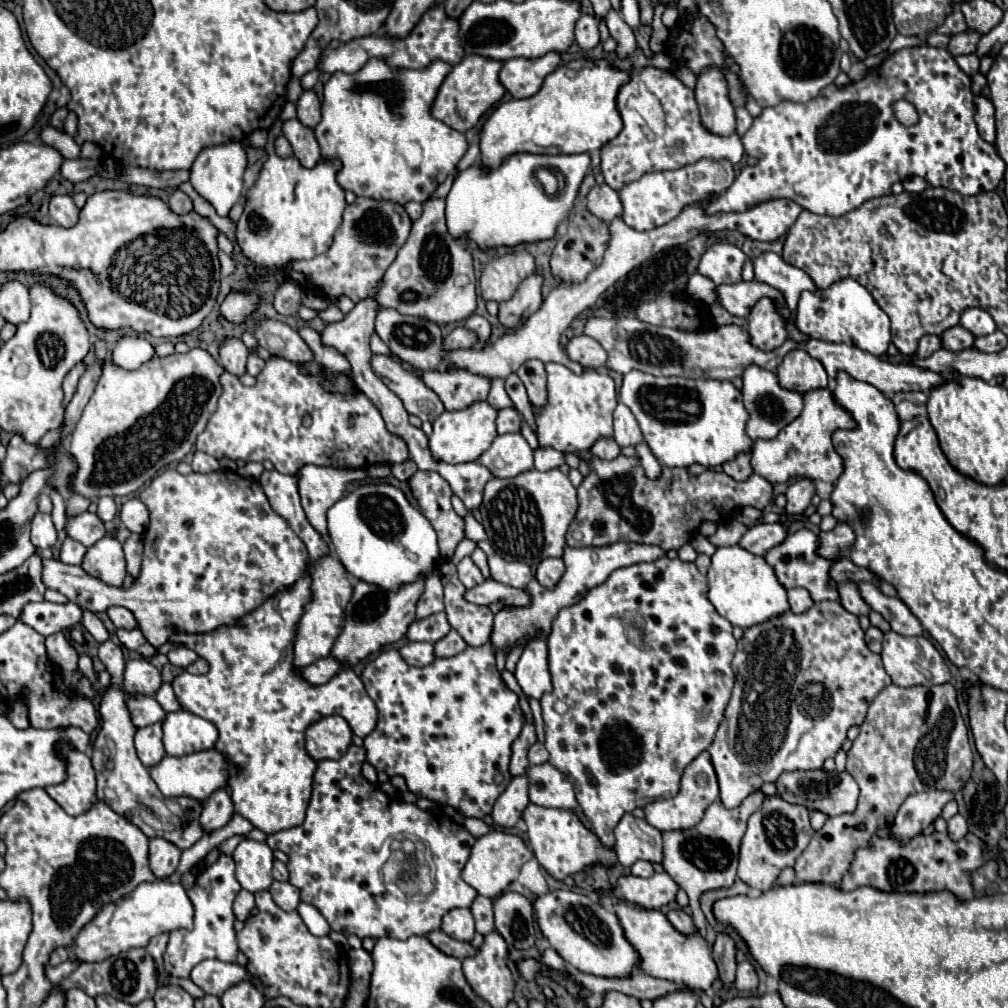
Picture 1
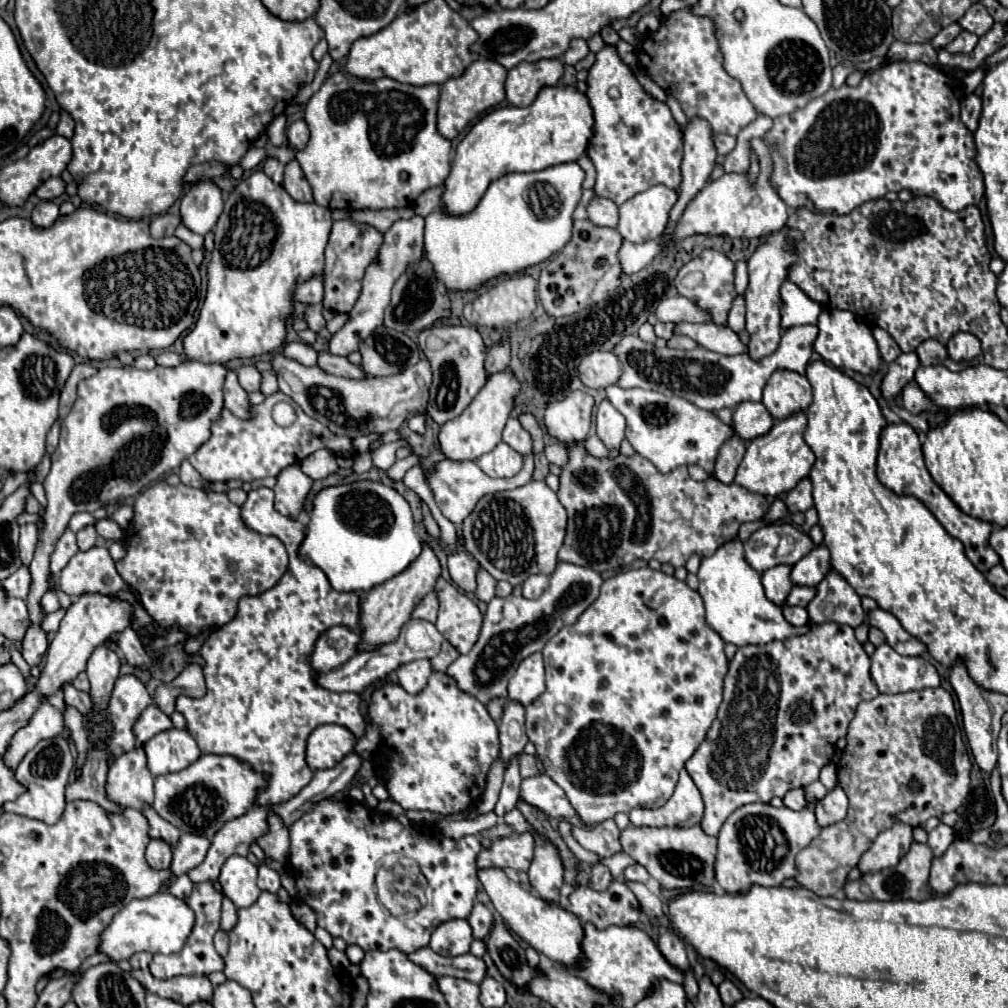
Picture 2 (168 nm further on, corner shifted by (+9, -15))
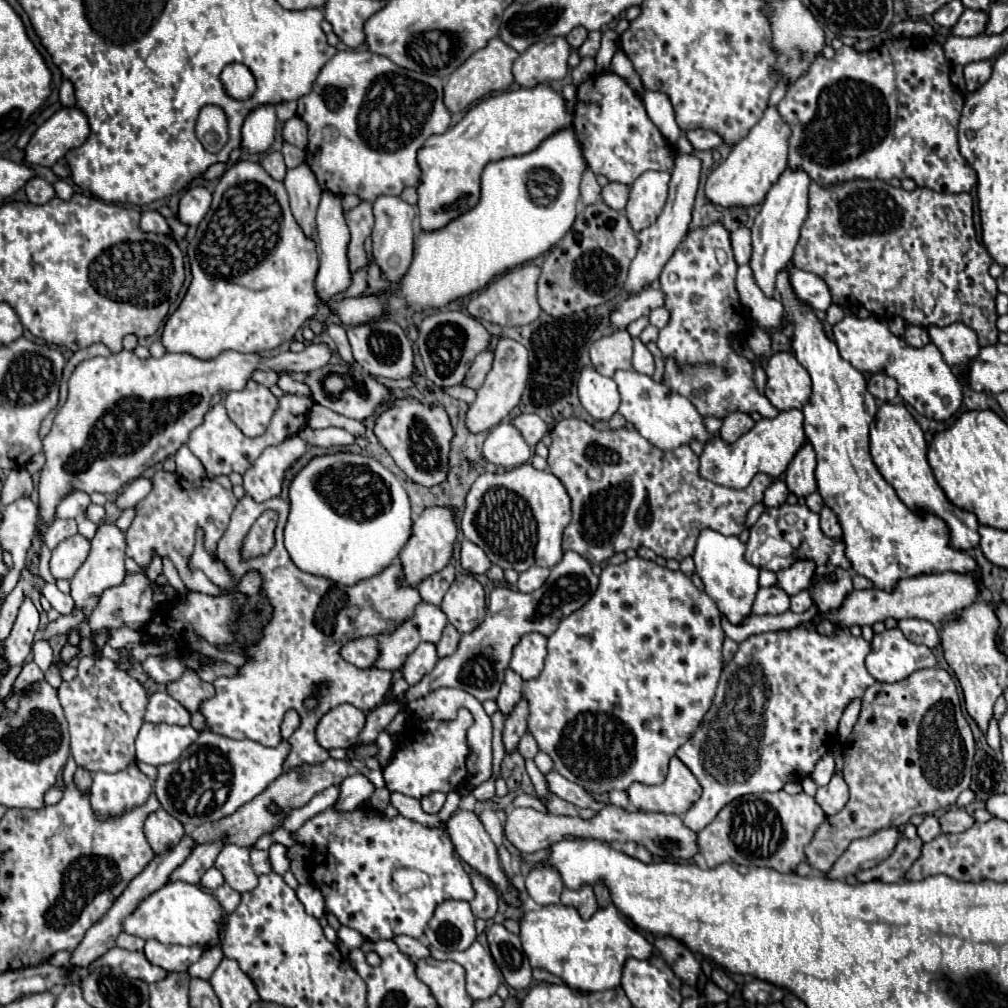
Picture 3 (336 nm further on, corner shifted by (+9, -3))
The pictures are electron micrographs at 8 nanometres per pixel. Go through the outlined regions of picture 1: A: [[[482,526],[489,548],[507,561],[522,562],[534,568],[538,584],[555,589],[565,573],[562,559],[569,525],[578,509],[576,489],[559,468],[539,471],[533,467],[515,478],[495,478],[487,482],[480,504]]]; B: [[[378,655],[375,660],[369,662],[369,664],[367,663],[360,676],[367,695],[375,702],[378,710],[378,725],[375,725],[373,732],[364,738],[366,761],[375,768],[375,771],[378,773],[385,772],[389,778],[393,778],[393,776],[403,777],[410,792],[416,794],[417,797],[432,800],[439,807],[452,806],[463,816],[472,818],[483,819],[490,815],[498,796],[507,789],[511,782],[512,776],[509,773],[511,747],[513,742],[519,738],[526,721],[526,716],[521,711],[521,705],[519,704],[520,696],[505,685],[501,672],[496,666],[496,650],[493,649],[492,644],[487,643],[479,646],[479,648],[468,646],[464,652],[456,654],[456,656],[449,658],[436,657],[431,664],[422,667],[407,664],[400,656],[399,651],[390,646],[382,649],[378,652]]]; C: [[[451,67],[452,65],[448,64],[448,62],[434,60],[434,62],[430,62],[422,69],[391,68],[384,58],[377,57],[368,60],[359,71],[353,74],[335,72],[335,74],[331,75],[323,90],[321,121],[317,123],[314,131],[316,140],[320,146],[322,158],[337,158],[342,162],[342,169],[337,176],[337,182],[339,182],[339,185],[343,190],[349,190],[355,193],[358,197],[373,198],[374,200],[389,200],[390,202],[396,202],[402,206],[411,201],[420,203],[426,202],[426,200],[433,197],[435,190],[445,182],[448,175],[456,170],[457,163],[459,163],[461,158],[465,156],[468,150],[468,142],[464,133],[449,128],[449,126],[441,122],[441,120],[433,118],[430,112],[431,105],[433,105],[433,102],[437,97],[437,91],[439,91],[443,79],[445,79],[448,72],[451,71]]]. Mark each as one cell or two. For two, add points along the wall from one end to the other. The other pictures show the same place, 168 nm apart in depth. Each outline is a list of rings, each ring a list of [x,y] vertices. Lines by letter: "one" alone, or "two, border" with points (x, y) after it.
A: two, border (561, 557), (545, 557), (534, 568)
B: one
C: one

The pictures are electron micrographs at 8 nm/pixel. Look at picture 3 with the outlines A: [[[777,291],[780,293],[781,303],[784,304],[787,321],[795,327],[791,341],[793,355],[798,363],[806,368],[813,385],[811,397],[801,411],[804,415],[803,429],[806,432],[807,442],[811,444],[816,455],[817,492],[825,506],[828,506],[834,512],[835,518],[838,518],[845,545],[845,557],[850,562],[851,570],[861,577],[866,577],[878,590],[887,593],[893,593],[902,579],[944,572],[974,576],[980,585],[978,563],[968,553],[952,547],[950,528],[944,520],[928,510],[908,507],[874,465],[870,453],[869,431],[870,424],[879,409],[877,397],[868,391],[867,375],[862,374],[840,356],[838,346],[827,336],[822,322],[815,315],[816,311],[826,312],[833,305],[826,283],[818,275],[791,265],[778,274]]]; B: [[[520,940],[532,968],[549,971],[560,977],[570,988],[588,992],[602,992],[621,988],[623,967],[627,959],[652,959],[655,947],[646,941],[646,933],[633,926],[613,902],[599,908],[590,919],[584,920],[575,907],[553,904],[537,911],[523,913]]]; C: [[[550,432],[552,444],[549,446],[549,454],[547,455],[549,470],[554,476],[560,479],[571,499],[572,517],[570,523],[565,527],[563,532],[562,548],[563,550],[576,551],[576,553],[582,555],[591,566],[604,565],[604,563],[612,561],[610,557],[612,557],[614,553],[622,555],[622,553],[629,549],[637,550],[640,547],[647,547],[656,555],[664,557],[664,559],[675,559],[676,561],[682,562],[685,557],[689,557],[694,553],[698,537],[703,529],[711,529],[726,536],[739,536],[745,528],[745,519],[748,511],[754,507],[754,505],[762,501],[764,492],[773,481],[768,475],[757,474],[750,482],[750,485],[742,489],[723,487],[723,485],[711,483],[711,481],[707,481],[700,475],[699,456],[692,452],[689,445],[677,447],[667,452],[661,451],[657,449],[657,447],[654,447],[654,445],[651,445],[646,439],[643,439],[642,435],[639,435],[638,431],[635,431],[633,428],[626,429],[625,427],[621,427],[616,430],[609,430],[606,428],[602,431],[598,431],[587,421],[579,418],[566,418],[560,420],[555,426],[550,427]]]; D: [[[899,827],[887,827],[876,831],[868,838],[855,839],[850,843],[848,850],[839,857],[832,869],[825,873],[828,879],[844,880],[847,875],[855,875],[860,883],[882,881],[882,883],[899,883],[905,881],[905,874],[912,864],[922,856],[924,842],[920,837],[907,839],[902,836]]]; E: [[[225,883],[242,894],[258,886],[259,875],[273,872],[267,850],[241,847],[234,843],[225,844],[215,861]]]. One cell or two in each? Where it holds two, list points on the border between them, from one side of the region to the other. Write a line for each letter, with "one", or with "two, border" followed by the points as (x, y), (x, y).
A: two, border (789, 268), (787, 280), (790, 285), (791, 295), (797, 301), (806, 304), (814, 312)
B: one
C: one
D: two, border (902, 836), (887, 857), (874, 865), (864, 867), (854, 874)
E: two, border (251, 848), (249, 851), (250, 864), (258, 876)

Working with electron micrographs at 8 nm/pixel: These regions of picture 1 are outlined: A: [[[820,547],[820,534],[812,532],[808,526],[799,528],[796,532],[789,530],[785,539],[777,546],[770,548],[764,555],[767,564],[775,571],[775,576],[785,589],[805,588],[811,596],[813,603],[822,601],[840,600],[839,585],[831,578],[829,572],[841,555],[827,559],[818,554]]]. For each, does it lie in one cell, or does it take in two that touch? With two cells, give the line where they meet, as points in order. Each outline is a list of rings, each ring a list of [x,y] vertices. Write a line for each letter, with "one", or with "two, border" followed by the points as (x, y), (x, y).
A: one

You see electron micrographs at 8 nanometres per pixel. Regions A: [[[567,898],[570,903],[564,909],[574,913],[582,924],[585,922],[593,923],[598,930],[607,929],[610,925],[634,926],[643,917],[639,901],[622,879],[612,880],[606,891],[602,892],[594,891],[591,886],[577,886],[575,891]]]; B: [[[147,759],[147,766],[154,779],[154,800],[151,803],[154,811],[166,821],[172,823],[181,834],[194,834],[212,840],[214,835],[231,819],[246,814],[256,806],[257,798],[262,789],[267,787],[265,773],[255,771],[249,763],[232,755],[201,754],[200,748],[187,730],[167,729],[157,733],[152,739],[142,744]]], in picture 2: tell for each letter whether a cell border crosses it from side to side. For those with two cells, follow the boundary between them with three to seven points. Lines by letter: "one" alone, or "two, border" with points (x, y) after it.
A: one
B: two, border (201, 754), (180, 770), (159, 774), (155, 777)

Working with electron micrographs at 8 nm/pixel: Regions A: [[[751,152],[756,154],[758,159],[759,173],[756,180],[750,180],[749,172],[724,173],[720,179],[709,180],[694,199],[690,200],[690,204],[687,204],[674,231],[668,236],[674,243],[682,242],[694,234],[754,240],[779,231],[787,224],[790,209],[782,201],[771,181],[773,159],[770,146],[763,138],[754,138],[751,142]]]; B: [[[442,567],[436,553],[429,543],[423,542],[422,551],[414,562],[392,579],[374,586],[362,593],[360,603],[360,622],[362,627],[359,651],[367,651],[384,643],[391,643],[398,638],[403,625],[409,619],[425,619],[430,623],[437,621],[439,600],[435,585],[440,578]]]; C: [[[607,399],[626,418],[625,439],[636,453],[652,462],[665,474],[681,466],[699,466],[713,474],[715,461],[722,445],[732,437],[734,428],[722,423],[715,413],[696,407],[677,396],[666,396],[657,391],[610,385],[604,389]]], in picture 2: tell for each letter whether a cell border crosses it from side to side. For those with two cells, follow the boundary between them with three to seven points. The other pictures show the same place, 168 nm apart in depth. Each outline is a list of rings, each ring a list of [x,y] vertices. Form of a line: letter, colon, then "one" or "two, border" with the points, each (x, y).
A: one
B: two, border (434, 590), (432, 589), (428, 592), (415, 605), (411, 613), (412, 617)
C: one

